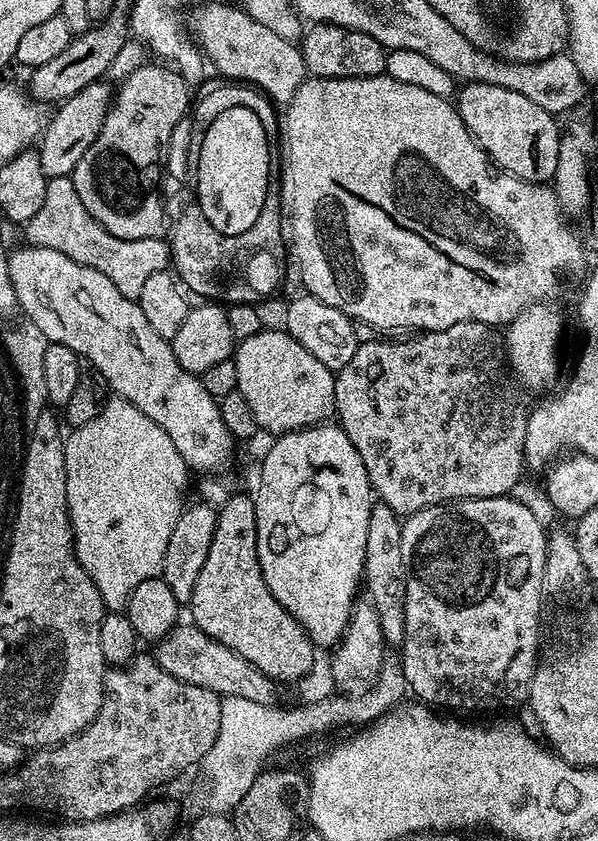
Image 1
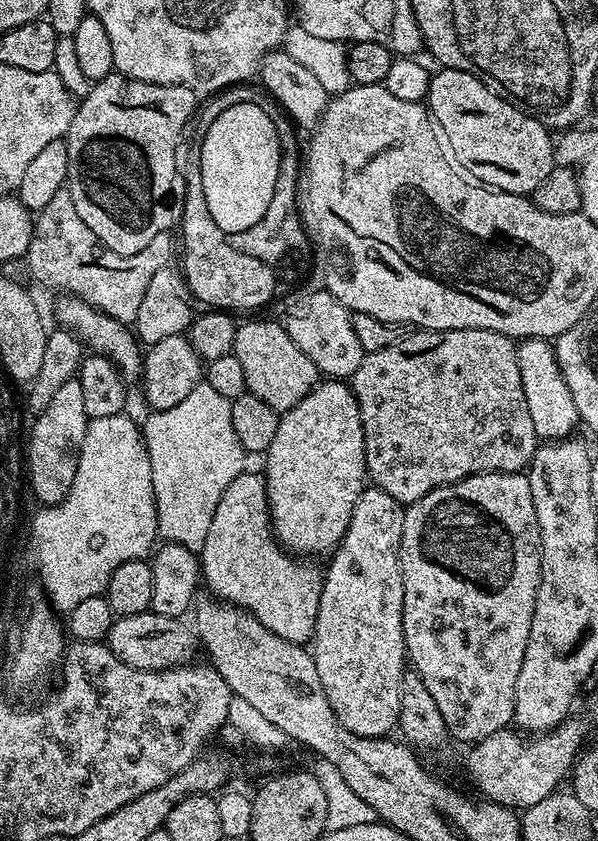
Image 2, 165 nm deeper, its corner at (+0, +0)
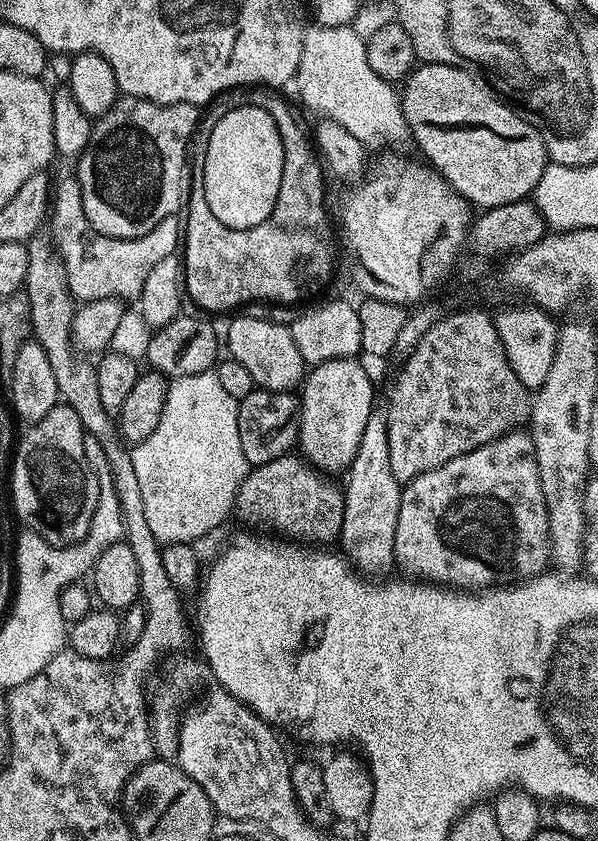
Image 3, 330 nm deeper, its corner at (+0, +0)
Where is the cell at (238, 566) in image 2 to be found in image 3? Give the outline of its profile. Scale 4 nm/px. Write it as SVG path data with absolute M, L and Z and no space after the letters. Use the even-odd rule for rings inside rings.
M289 454L274 458L274 462L255 465L236 495L235 515L241 516L248 524L261 524L264 528L273 528L273 533L283 534L289 541L303 542L308 546L328 546L339 541L344 517L344 490L335 484L331 475L317 472L303 455Z

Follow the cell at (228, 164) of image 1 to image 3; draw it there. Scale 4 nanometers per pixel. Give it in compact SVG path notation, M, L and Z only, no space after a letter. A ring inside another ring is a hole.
M244 107L244 112L232 112L228 120L216 118L220 128L216 136L208 136L208 200L212 200L212 212L224 220L225 226L236 224L236 230L254 228L271 218L274 210L272 196L276 196L276 184L280 184L280 140L276 140L276 128L264 112Z

